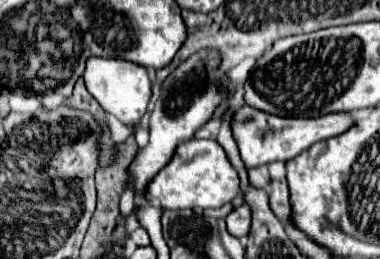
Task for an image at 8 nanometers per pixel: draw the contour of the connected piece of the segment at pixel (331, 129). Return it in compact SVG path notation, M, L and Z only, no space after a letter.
M241 106L231 114L231 132L239 146L241 160L247 168L255 168L261 164L269 164L275 160L291 160L301 154L301 150L311 148L315 142L337 136L351 126L351 118L347 114L327 114L323 118L279 118L275 114L267 114L255 110L251 106Z

